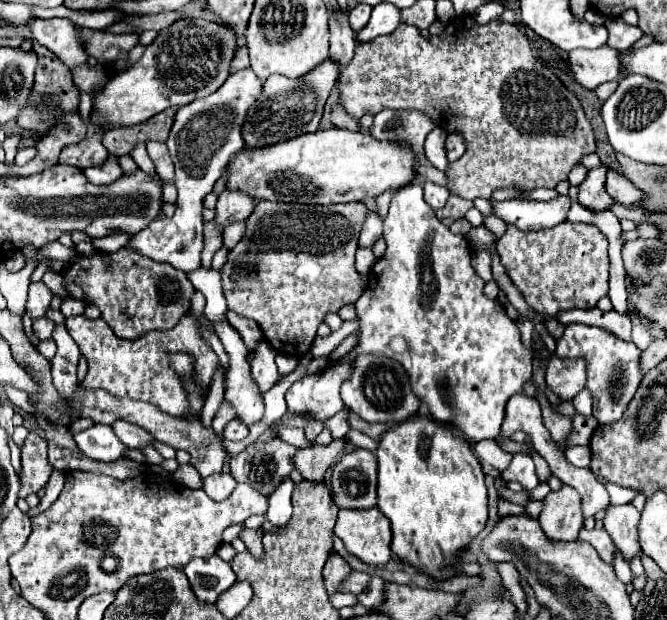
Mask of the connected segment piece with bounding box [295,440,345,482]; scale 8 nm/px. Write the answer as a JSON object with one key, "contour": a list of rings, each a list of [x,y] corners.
{"contour":[[[333,440],[329,446],[313,444],[307,450],[299,450],[295,454],[295,466],[305,480],[321,482],[325,476],[325,470],[337,460],[343,446],[345,446],[343,440]]]}

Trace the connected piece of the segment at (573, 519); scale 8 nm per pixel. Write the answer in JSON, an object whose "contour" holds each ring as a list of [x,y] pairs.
{"contour":[[[563,484],[559,490],[549,492],[543,500],[539,524],[549,538],[575,540],[583,528],[581,496],[573,486]]]}

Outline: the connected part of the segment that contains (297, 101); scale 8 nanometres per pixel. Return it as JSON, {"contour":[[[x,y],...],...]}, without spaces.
{"contour":[[[331,60],[323,62],[323,66],[317,66],[315,70],[311,70],[311,74],[305,74],[297,82],[287,80],[279,74],[271,76],[263,84],[263,94],[259,96],[259,102],[251,106],[251,112],[247,112],[247,122],[243,124],[245,144],[249,148],[255,148],[255,146],[283,142],[299,134],[317,132],[319,120],[323,116],[323,106],[329,98],[331,88],[337,84],[337,78],[339,78],[339,68],[335,68]]]}

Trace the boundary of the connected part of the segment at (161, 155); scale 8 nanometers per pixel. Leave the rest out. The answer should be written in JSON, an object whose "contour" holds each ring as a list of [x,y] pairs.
{"contour":[[[148,141],[146,143],[147,153],[157,170],[159,177],[167,182],[174,179],[174,164],[170,157],[167,145],[161,142]]]}

